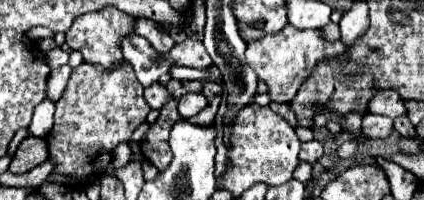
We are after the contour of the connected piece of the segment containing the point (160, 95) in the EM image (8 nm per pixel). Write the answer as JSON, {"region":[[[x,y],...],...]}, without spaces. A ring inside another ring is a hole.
{"region":[[[153,83],[153,85],[149,85],[145,89],[145,101],[147,101],[147,105],[151,109],[161,109],[169,101],[169,93],[167,93],[167,89],[163,85]]]}

